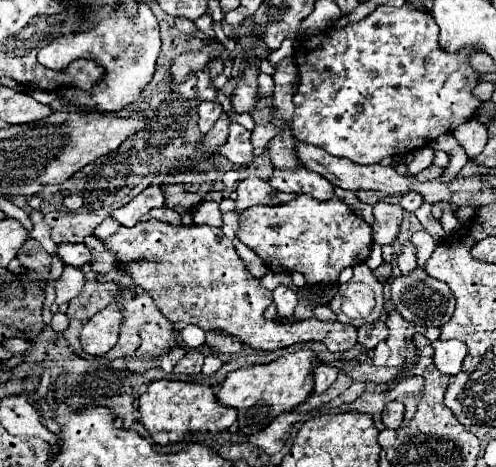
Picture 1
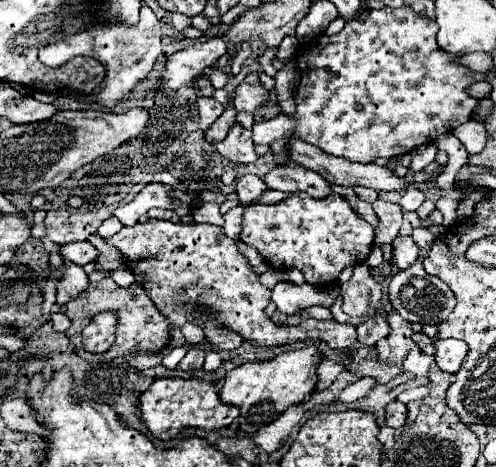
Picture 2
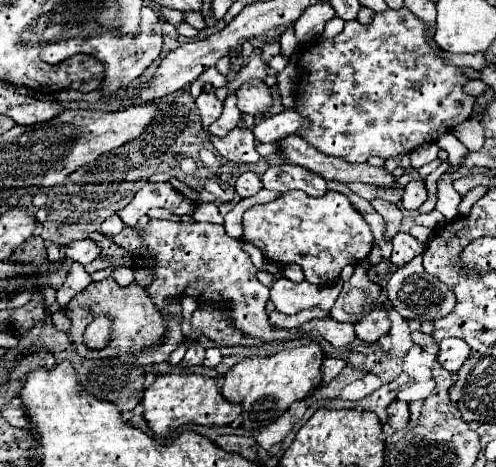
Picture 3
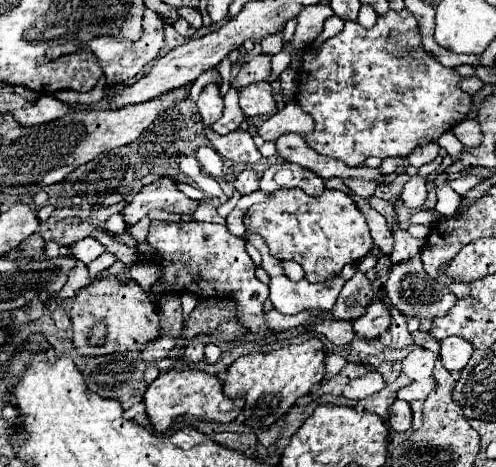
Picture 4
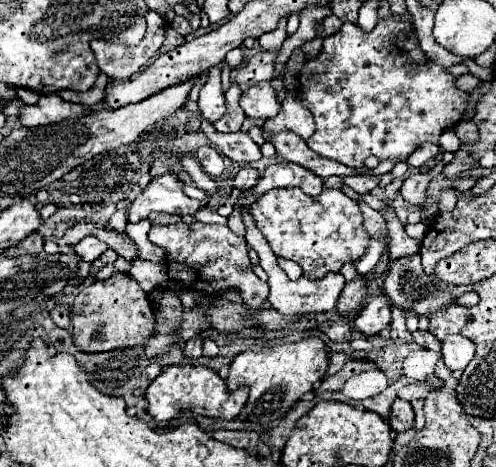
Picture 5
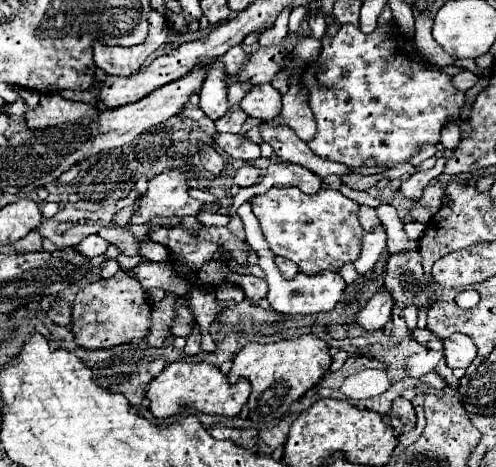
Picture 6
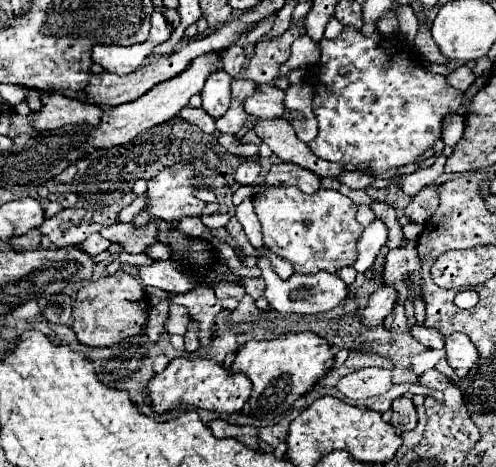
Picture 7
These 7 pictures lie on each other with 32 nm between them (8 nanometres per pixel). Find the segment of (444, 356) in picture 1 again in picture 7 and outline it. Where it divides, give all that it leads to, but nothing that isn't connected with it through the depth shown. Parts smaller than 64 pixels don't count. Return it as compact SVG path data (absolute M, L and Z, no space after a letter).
M460 332L446 338L444 350L446 350L446 360L452 368L472 368L478 360L476 346L472 344L472 340L468 340L468 336Z

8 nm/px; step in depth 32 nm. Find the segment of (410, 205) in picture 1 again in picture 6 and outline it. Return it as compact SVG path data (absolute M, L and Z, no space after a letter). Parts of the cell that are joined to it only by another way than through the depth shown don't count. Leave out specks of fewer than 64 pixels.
M438 158L434 168L430 168L430 170L422 170L422 172L416 172L416 174L404 178L404 180L402 180L402 186L400 186L400 192L402 192L408 200L418 202L418 200L422 198L422 190L426 188L426 184L442 174L444 164L446 164L446 160L444 160L444 158Z

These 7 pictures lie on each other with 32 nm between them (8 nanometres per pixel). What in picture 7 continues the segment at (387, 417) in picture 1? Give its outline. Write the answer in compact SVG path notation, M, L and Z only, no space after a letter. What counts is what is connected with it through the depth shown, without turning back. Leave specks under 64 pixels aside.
M404 396L396 398L392 402L392 418L390 418L390 424L396 428L396 432L414 430L416 422L418 422L418 416L416 416L416 408L414 408L412 400L408 400Z

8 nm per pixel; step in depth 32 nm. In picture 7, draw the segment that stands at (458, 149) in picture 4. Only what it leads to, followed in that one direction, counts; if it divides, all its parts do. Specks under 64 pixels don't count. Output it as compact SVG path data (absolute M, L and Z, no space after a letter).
M450 114L446 116L444 124L442 124L442 142L450 148L454 148L458 144L458 140L464 134L464 118L458 114Z

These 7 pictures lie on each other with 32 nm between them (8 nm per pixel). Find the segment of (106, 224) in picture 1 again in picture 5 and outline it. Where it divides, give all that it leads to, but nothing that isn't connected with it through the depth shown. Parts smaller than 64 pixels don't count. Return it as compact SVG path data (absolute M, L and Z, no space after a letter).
M118 210L110 220L108 220L108 228L114 232L124 232L128 220L126 220L126 210Z

